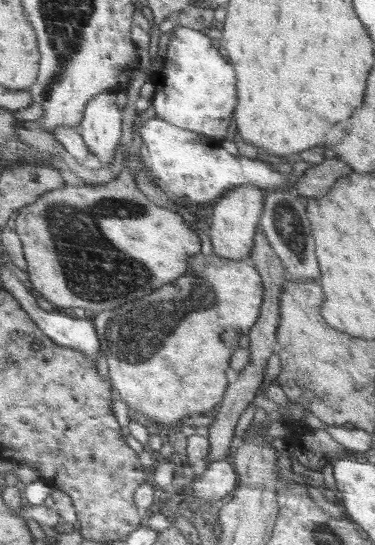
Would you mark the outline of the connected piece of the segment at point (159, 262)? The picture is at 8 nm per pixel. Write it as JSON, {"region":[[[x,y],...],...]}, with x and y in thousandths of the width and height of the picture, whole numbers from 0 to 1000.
{"region":[[[336,297],[328,303],[315,323],[285,338],[235,336],[149,347],[45,391],[45,428],[77,481],[67,508],[91,532],[128,552],[155,558],[163,569],[216,563],[256,576],[309,567],[341,552],[379,549],[411,530],[488,508],[501,497],[504,477],[533,466],[533,435],[475,394],[475,383],[437,382],[395,365],[365,341]]]}

